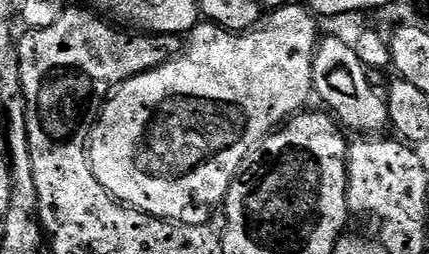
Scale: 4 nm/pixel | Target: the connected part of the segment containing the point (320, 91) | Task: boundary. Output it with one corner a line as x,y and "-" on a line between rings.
324,36
320,40
313,63
314,96
328,105
326,108
344,130
352,129
355,135
383,135
391,124
387,103
384,94
371,86
367,75
369,69
363,65
354,47
336,37

